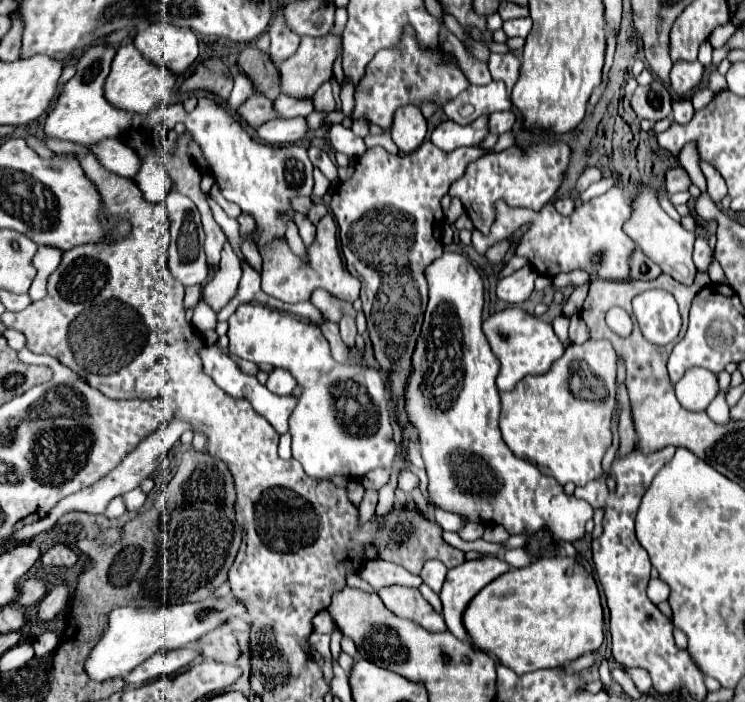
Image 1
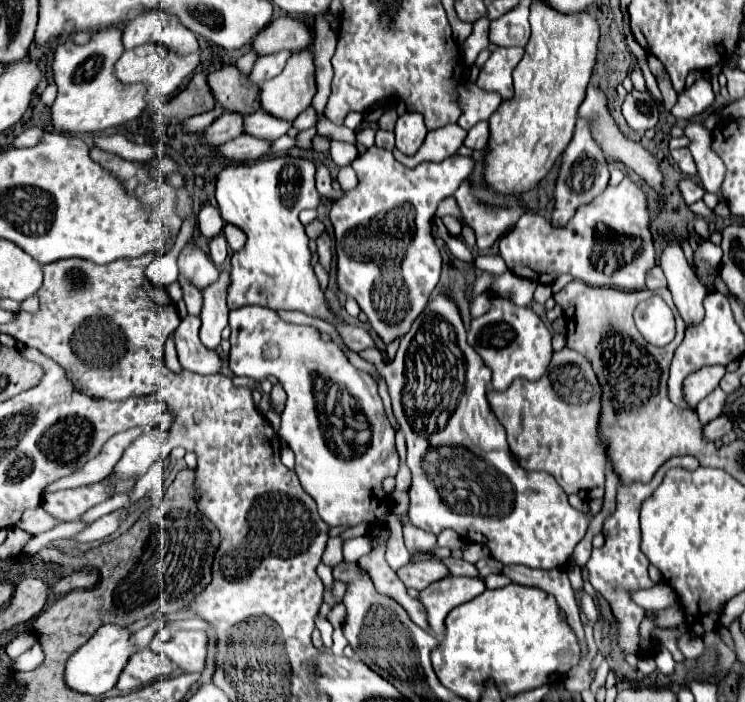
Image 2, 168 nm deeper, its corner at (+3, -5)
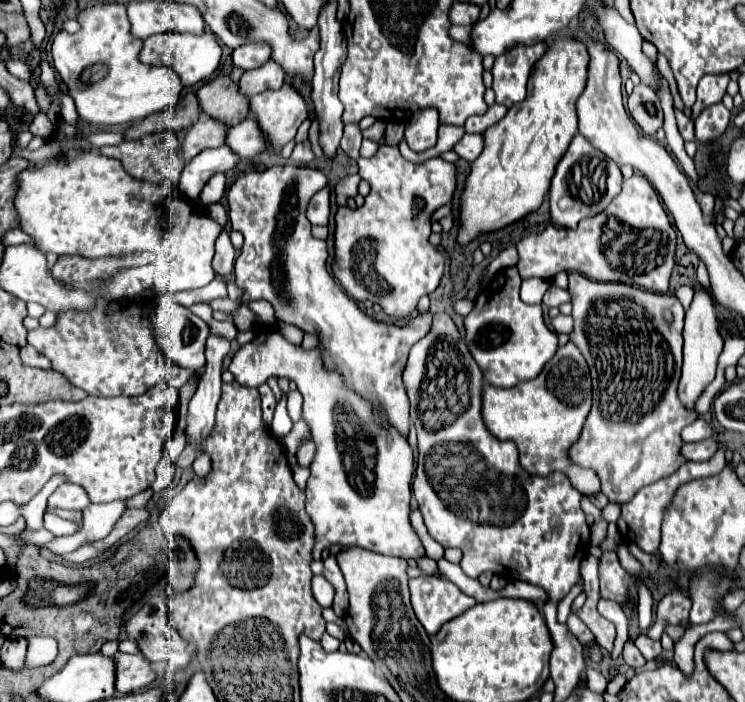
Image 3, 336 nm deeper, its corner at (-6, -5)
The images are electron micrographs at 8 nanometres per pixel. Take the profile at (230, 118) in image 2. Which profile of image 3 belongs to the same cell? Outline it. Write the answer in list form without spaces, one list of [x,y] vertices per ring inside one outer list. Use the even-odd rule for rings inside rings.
[[[204,116],[198,118],[196,124],[192,124],[184,132],[184,142],[180,146],[180,156],[182,160],[192,160],[198,152],[204,148],[218,148],[224,144],[226,138],[226,128],[222,124],[214,124],[214,120],[206,120]]]

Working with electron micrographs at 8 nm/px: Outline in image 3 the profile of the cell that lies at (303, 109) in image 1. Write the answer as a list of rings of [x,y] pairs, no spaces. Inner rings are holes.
[[[252,118],[242,120],[234,128],[228,128],[226,146],[242,160],[252,158],[266,150],[266,142],[260,134],[260,128],[258,128],[258,124],[254,124]]]

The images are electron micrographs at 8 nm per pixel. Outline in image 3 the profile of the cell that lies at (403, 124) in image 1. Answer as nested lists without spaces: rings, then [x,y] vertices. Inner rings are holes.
[[[424,108],[414,112],[406,124],[406,142],[414,152],[428,150],[436,144],[436,132],[438,132],[440,120],[436,108]]]

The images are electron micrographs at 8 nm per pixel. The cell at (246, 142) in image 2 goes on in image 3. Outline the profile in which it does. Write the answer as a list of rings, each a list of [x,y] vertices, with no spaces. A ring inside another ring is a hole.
[[[208,148],[202,150],[198,156],[194,156],[182,170],[180,174],[180,192],[190,198],[196,200],[198,192],[204,188],[204,184],[216,174],[216,172],[226,172],[230,170],[234,164],[238,162],[238,158],[234,156],[234,152],[230,152],[230,148]]]

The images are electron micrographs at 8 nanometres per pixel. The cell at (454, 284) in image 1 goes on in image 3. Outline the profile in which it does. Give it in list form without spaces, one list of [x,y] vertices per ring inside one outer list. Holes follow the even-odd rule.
[[[434,314],[432,332],[410,350],[404,372],[404,384],[410,398],[410,420],[418,432],[418,468],[412,480],[412,494],[424,516],[428,532],[441,545],[458,545],[462,550],[460,568],[466,576],[478,578],[482,572],[504,574],[506,580],[522,580],[546,590],[558,604],[580,580],[580,562],[588,554],[590,528],[580,508],[580,492],[562,472],[546,478],[534,478],[520,468],[514,442],[496,440],[480,416],[482,372],[470,356],[456,324],[448,314]],[[450,444],[470,446],[476,452],[436,452]]]

